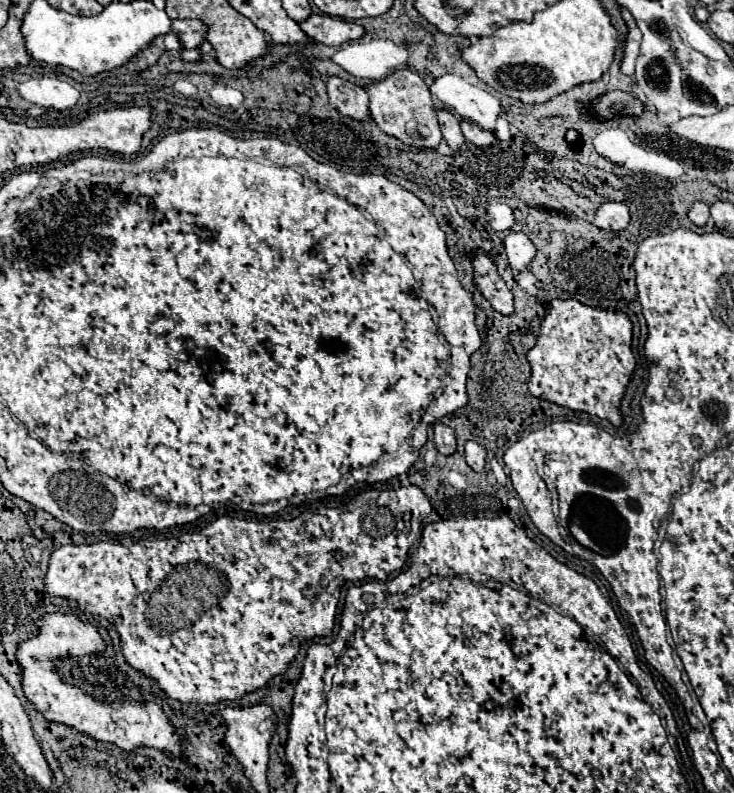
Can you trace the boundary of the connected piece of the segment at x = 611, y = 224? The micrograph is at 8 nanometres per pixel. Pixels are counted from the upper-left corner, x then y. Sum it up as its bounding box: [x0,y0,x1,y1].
[593,201,629,231]

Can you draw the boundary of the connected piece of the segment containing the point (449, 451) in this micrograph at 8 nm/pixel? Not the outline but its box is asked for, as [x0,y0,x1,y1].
[435,423,455,455]

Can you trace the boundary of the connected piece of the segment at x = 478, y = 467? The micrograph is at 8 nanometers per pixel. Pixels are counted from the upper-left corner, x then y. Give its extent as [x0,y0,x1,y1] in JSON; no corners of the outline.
[465,441,485,471]

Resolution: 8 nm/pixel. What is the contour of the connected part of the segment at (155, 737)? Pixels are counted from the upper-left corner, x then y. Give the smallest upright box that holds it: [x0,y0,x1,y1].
[17,613,181,757]

